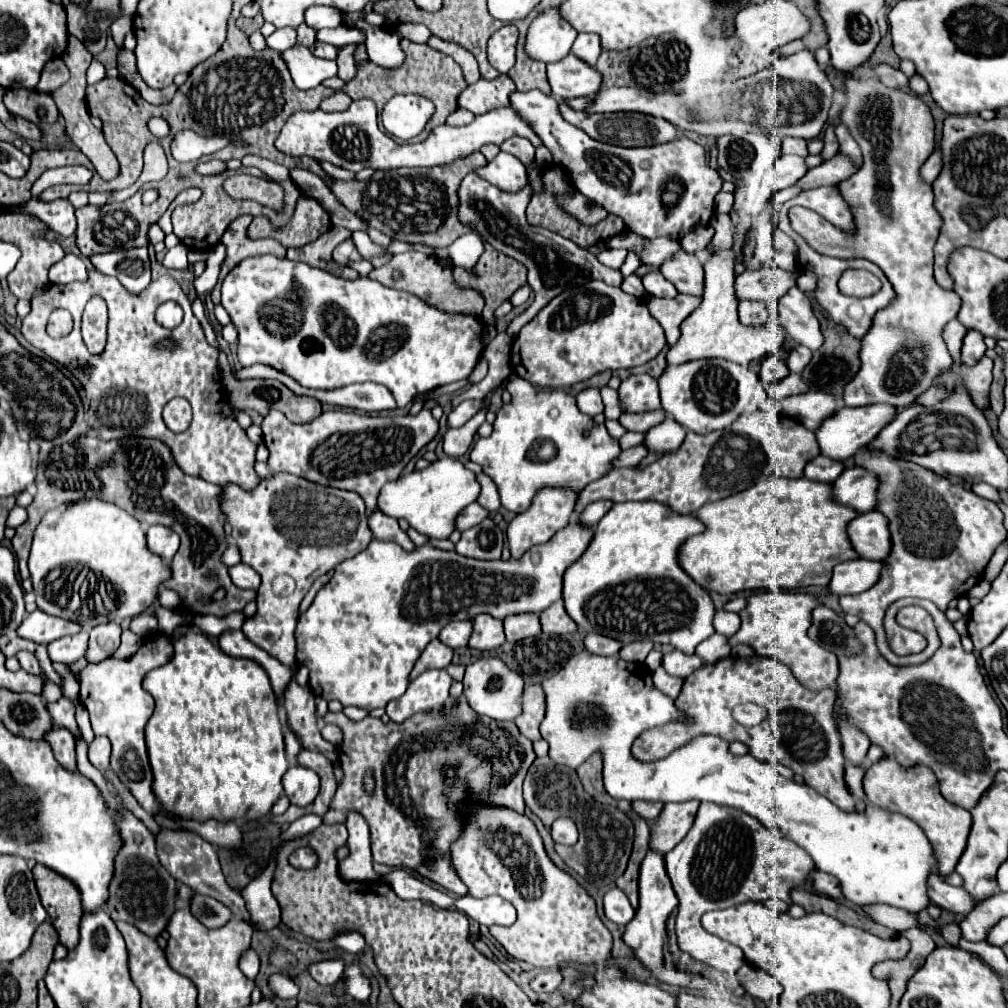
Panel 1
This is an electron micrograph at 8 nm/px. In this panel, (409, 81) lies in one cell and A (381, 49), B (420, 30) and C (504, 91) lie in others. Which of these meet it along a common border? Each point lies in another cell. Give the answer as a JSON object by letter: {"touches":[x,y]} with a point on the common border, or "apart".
{"A":{"touches":[384,66]},"B":{"touches":[412,41]},"C":{"touches":[460,94]}}

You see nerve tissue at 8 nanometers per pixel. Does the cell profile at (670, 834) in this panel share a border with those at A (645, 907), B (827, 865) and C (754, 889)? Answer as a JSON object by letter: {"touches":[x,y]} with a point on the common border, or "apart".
{"A":{"touches":[657,850]},"B":{"touches":[683,801]},"C":{"touches":[687,831]}}

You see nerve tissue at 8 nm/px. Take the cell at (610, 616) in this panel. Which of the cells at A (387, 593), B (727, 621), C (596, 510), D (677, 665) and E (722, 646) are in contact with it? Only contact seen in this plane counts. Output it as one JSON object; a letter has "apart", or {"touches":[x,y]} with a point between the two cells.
{"A":{"touches":[576,560]},"B":{"touches":[712,622]},"C":{"touches":[604,514]},"D":{"touches":[677,649]},"E":{"touches":[704,639]}}

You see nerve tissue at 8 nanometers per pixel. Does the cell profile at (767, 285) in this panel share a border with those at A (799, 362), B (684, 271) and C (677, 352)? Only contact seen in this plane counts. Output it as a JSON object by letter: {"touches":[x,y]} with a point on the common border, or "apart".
{"A":"apart","B":"apart","C":{"touches":[735,289]}}

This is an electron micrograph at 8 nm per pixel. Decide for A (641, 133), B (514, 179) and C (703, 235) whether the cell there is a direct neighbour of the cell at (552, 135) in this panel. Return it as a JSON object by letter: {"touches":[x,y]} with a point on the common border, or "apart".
{"A":{"touches":[607,142]},"B":"apart","C":{"touches":[692,230]}}

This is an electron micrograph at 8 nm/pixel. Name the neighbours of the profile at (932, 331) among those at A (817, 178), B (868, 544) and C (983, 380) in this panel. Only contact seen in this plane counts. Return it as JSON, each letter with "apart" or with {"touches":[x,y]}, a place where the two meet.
{"A":{"touches":[850,177]},"B":"apart","C":{"touches":[943,371]}}

